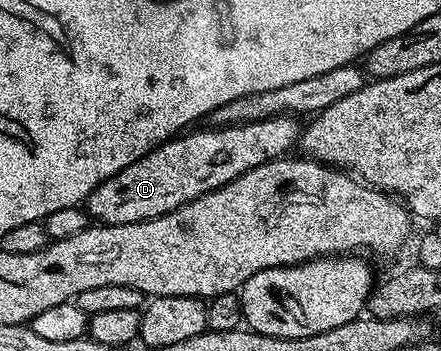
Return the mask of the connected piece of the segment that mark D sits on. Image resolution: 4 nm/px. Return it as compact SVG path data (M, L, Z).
M289 114L209 129L209 132L189 131L169 138L138 162L106 178L106 182L88 196L86 211L89 217L100 224L137 224L170 214L199 196L232 184L234 178L266 162L287 157L291 153L288 151L297 147L302 124L296 116Z

